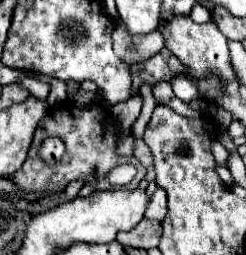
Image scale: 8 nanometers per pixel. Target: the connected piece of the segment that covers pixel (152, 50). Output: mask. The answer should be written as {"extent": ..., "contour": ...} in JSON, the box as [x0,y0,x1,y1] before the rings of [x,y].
{"extent":[112,22,164,66],"contour":[[[122,22],[114,28],[112,40],[114,40],[116,56],[128,66],[138,64],[142,60],[148,60],[150,56],[158,54],[164,48],[164,40],[162,40],[162,34],[158,30],[154,30],[152,34],[130,36]]]}

